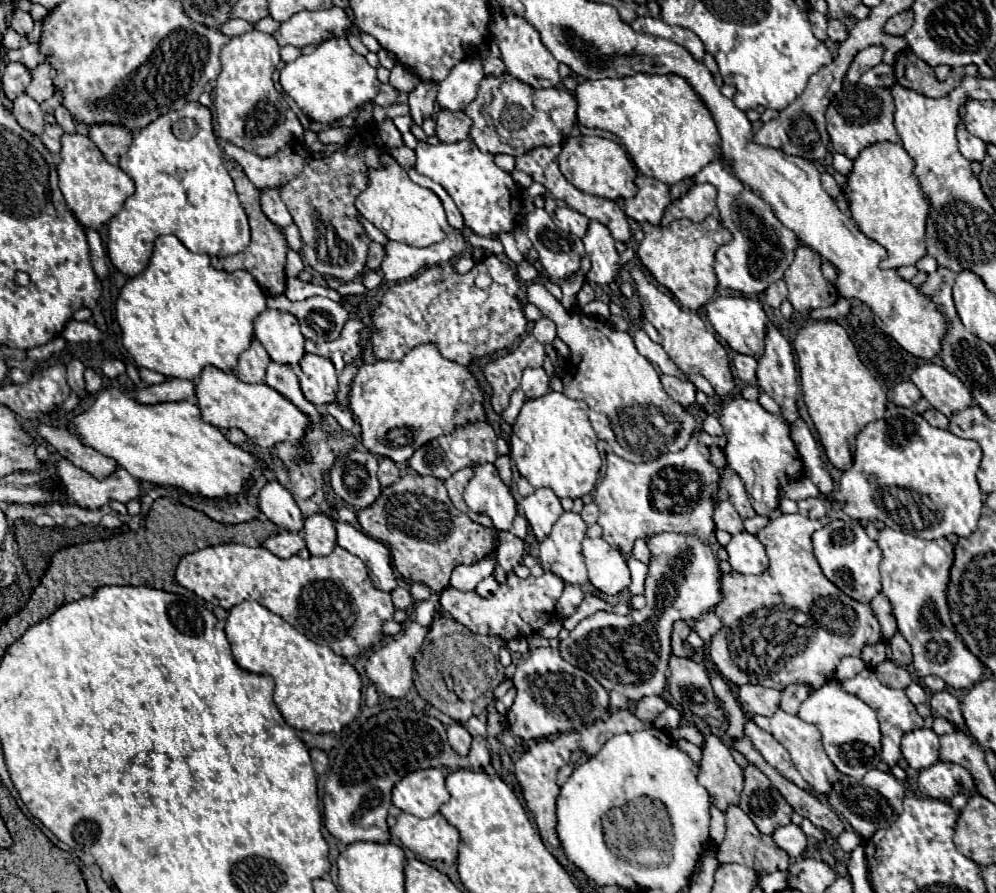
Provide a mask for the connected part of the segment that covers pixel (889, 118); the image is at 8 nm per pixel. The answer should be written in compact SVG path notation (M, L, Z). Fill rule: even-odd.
M845 84L841 92L837 92L825 112L827 132L831 136L831 144L835 152L845 154L855 160L859 152L877 142L901 142L899 134L893 126L893 96L889 88L869 88L859 84Z

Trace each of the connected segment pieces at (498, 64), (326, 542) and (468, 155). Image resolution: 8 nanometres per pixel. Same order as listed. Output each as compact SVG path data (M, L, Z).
M483 58L481 60L483 64L483 70L485 70L485 76L501 76L505 72L505 64L501 58Z
M313 514L305 518L303 538L307 542L307 550L313 556L327 556L337 546L335 536L335 522L325 514Z
M471 138L439 146L419 142L415 152L417 152L415 170L431 178L433 182L441 184L449 192L459 212L463 214L467 228L471 228L479 236L497 236L499 232L509 232L515 228L517 214L523 202L521 188L513 182L511 174L507 174L493 162L493 154L481 152Z

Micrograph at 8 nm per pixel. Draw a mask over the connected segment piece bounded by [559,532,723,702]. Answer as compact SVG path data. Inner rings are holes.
M661 532L647 538L647 546L651 552L649 572L645 578L645 598L647 606L643 610L631 610L627 616L617 616L615 612L595 612L593 616L581 620L565 640L559 640L559 654L591 674L605 690L617 690L629 700L641 700L643 696L661 696L665 690L665 672L671 658L671 630L677 620L697 620L701 614L713 610L721 600L721 570L713 548L701 542L695 534L677 534L677 532Z

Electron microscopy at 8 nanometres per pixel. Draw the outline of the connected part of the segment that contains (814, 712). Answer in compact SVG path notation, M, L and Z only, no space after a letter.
M837 680L811 692L799 708L799 718L815 724L823 734L823 748L841 774L859 778L881 762L881 732L877 712L853 694L847 694Z

